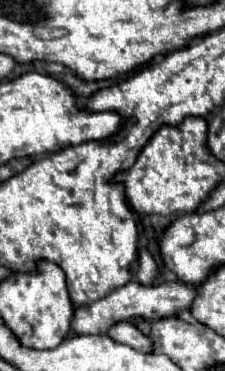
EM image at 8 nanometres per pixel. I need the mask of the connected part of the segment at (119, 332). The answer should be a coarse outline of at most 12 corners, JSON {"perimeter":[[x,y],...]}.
{"perimeter":[[117,322],[109,338],[141,352],[151,340],[131,322]]}

